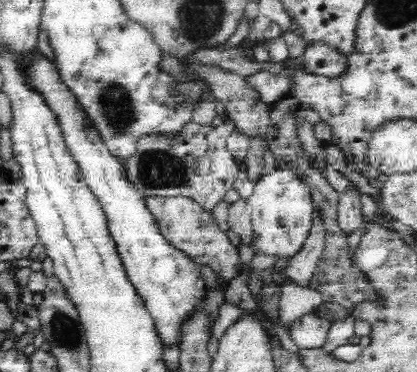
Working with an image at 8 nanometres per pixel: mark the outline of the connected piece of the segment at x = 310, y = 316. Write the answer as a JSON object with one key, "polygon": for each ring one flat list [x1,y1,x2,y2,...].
{"polygon":[[316,309,302,314,290,324,289,334,299,349,322,349,329,336,331,323,319,317]]}

